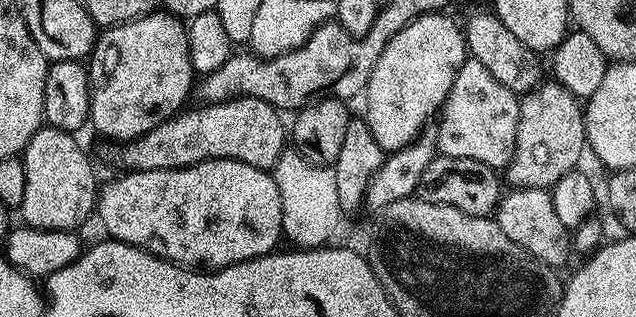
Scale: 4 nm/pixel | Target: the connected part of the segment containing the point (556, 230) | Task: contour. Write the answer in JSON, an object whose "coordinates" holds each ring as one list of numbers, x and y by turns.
{"coordinates":[[517,187,509,190,501,198,499,207,494,212,497,225,526,253,530,253,538,261,542,261,547,267,557,269,562,265,570,254,570,231,569,228,558,221,558,213,554,209,551,190,542,187]]}

